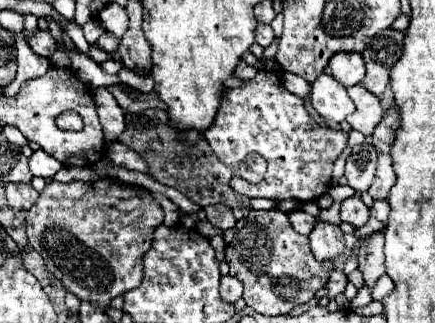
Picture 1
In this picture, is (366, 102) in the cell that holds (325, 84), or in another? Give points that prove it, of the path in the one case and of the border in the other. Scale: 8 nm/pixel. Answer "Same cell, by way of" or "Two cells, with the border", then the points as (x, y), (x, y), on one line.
Two cells, with the border (346, 120), (356, 110), (354, 102), (352, 101), (352, 99), (350, 99), (350, 96), (348, 95), (347, 88)

